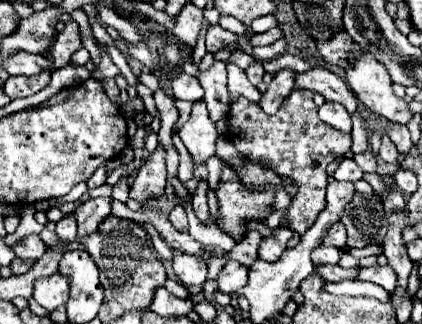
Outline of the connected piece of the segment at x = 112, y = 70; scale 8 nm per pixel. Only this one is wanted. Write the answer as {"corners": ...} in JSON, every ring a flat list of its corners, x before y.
{"corners":[[101,52,101,64,99,64,99,70,93,72,93,78,97,78,97,80,101,80,101,78,115,78,119,74,121,74,119,68,107,58,105,52]]}

